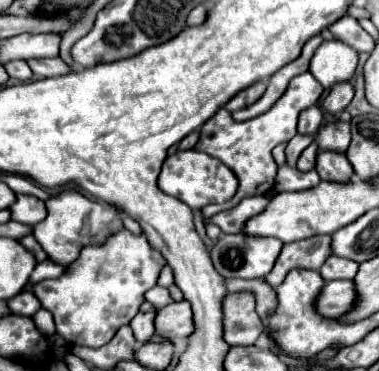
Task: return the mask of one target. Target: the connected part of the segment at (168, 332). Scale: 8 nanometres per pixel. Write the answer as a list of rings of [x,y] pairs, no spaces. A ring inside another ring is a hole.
[[[172,302],[168,304],[168,308],[160,310],[156,314],[156,330],[166,338],[188,338],[190,334],[194,334],[196,324],[190,302]]]

